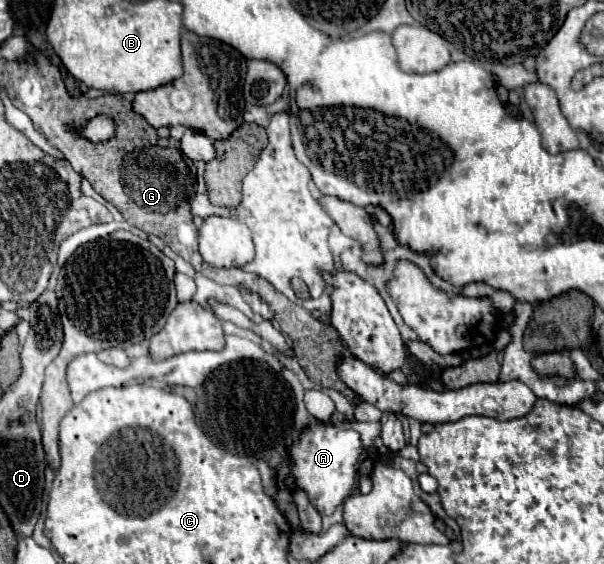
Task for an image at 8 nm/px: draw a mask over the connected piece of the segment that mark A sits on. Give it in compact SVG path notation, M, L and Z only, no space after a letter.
M330 424L314 426L300 434L298 442L290 450L292 474L296 476L296 486L306 490L310 502L320 514L330 514L334 508L352 494L352 484L356 478L356 460L362 454L360 436L354 430L340 430Z

